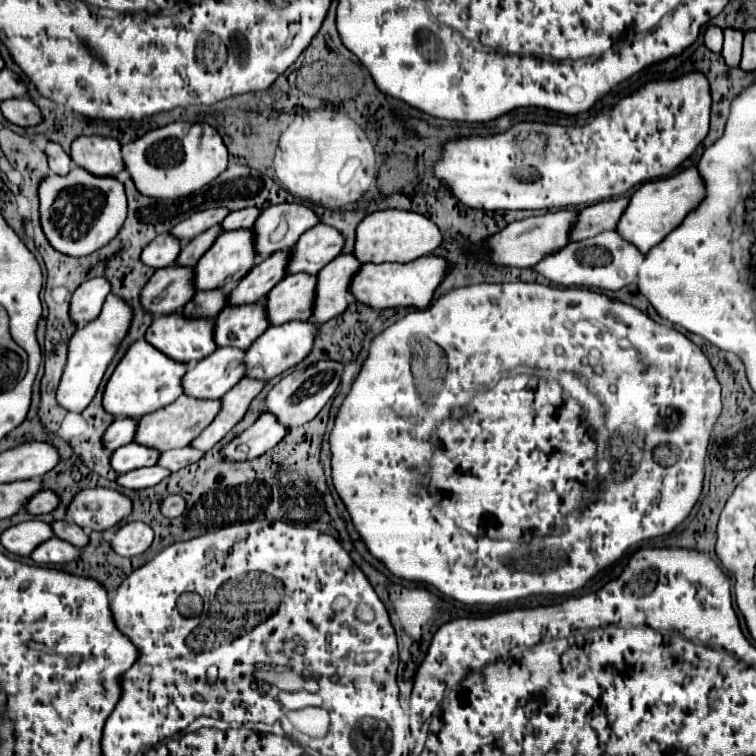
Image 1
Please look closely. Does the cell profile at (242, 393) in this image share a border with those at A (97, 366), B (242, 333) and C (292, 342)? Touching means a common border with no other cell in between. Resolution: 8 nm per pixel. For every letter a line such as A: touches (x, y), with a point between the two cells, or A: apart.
A: apart
B: apart
C: touches (255, 379)

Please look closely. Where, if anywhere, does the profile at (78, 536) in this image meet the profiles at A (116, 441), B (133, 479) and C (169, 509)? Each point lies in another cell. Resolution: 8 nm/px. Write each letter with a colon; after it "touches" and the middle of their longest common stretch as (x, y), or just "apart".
A: apart
B: apart
C: apart

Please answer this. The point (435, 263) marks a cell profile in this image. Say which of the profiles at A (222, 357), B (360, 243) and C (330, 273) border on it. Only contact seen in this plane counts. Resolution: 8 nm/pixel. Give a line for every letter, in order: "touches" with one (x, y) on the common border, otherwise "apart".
A: apart
B: touches (395, 262)
C: touches (350, 279)

